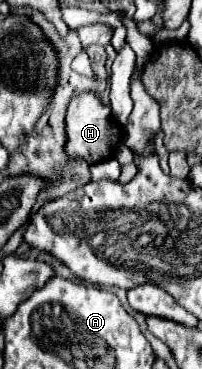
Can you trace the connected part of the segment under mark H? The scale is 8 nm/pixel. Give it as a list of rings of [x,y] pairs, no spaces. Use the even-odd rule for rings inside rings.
[[[95,91],[75,93],[71,97],[65,115],[65,133],[67,133],[65,153],[69,157],[83,159],[87,165],[95,165],[101,159],[105,161],[113,157],[113,149],[117,145],[117,133],[119,133],[119,141],[123,141],[123,127],[113,119],[111,105],[103,105]]]

